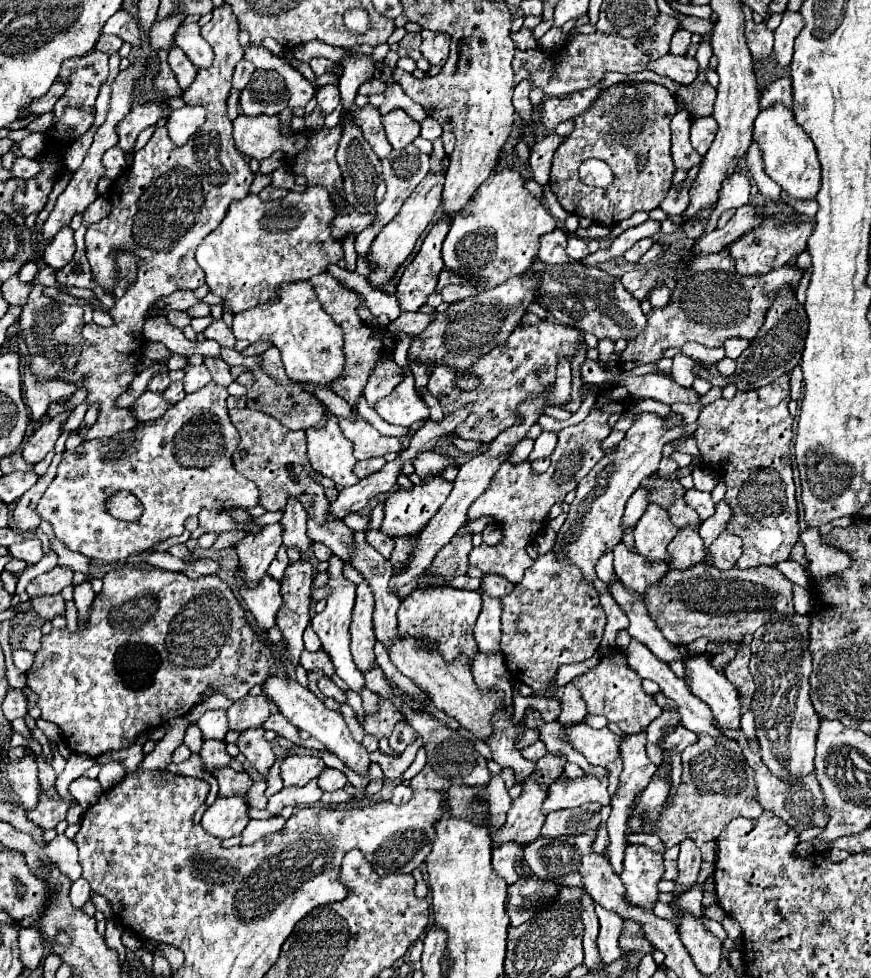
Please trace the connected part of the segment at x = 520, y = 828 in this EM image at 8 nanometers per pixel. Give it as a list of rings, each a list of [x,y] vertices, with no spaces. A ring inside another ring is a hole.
[[[534,778],[526,780],[524,792],[512,802],[504,826],[500,826],[494,834],[490,834],[492,846],[500,846],[506,842],[516,842],[520,846],[526,846],[534,842],[540,836],[540,828],[546,818],[542,814],[544,798],[546,792],[540,790],[538,782]]]

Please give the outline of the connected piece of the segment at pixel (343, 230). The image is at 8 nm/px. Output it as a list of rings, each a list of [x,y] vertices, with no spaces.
[[[346,206],[346,214],[338,212],[338,216],[336,216],[334,222],[332,222],[332,236],[334,236],[336,240],[342,240],[342,238],[344,238],[346,234],[350,234],[350,232],[358,234],[358,232],[362,232],[366,226],[370,226],[372,220],[374,220],[374,214],[364,216],[364,214],[354,212],[350,206]]]

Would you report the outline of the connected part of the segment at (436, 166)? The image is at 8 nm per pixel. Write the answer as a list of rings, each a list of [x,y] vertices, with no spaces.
[[[441,138],[435,139],[433,142],[433,152],[430,155],[430,171],[438,172],[441,170],[441,161],[446,156]]]

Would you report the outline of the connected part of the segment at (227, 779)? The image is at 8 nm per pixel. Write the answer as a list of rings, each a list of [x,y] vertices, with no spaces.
[[[230,766],[226,768],[216,768],[212,772],[220,784],[218,790],[218,798],[230,798],[230,796],[238,796],[242,800],[246,800],[248,804],[248,788],[254,784],[252,778],[246,772],[236,772]]]

